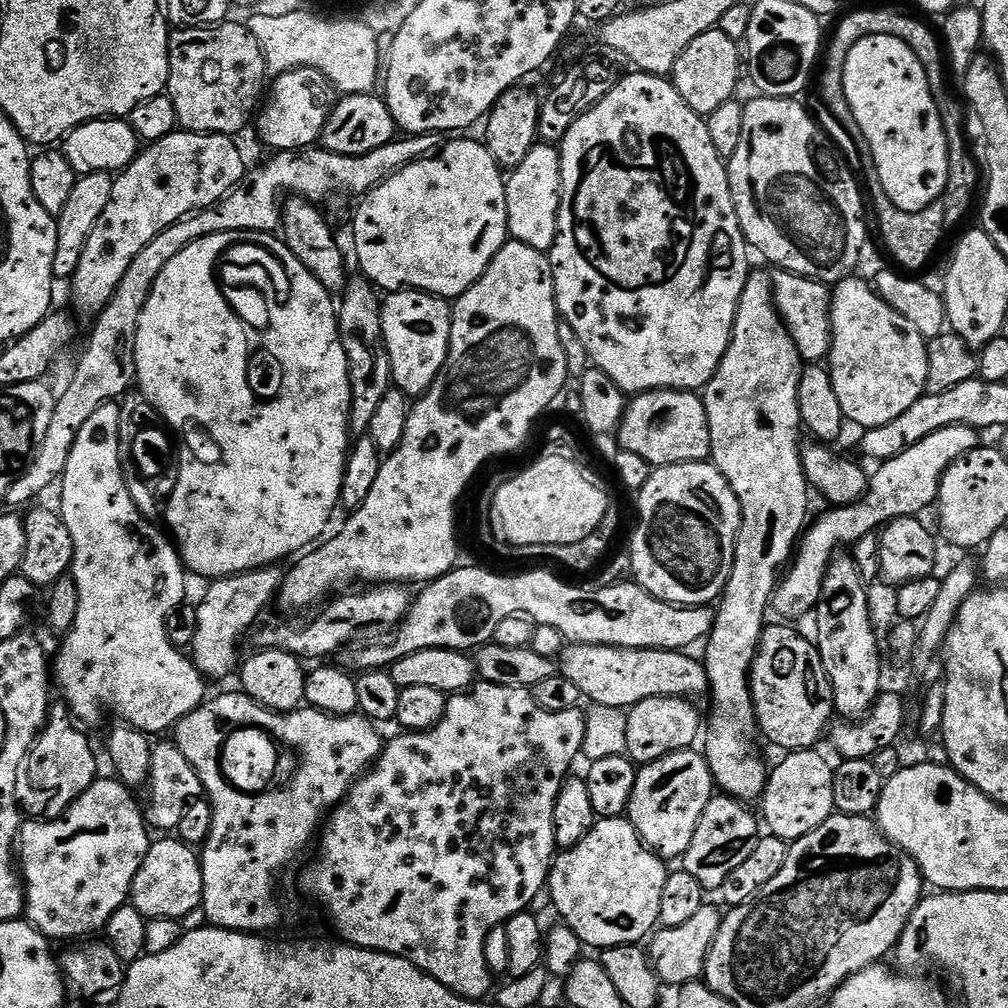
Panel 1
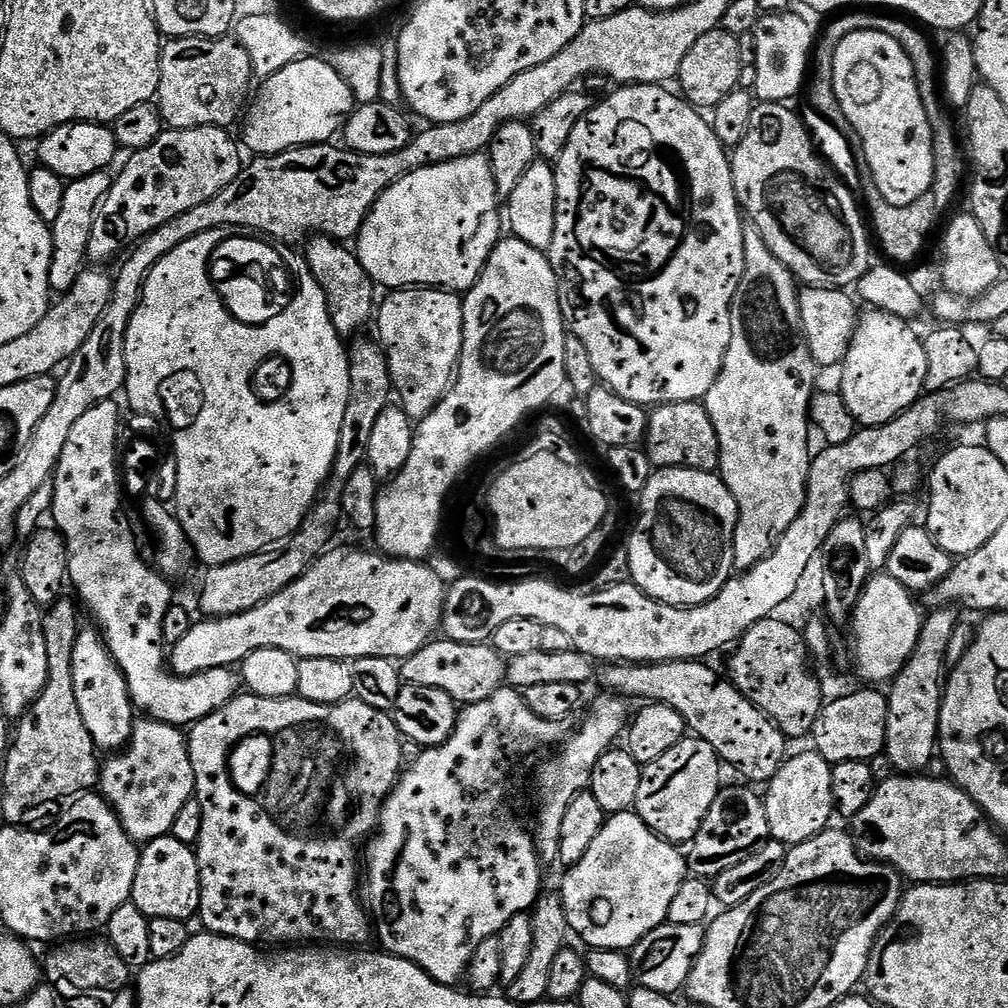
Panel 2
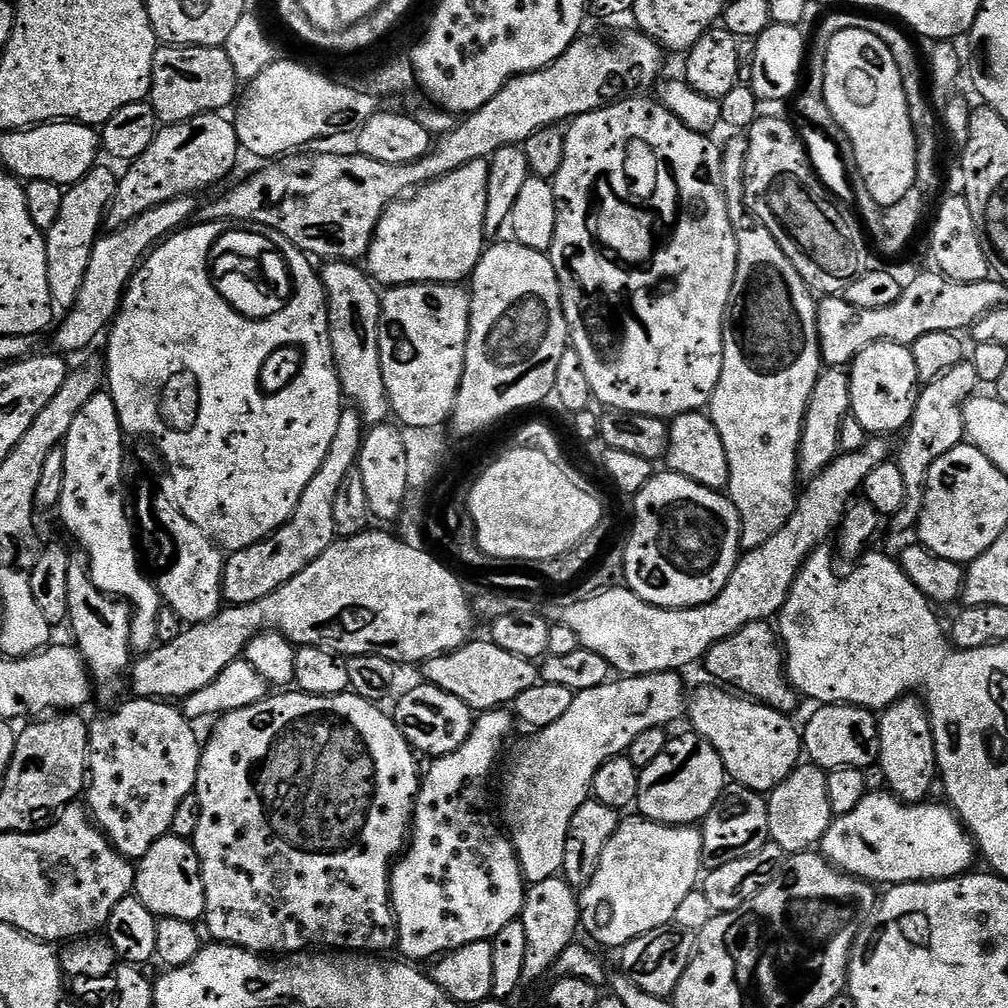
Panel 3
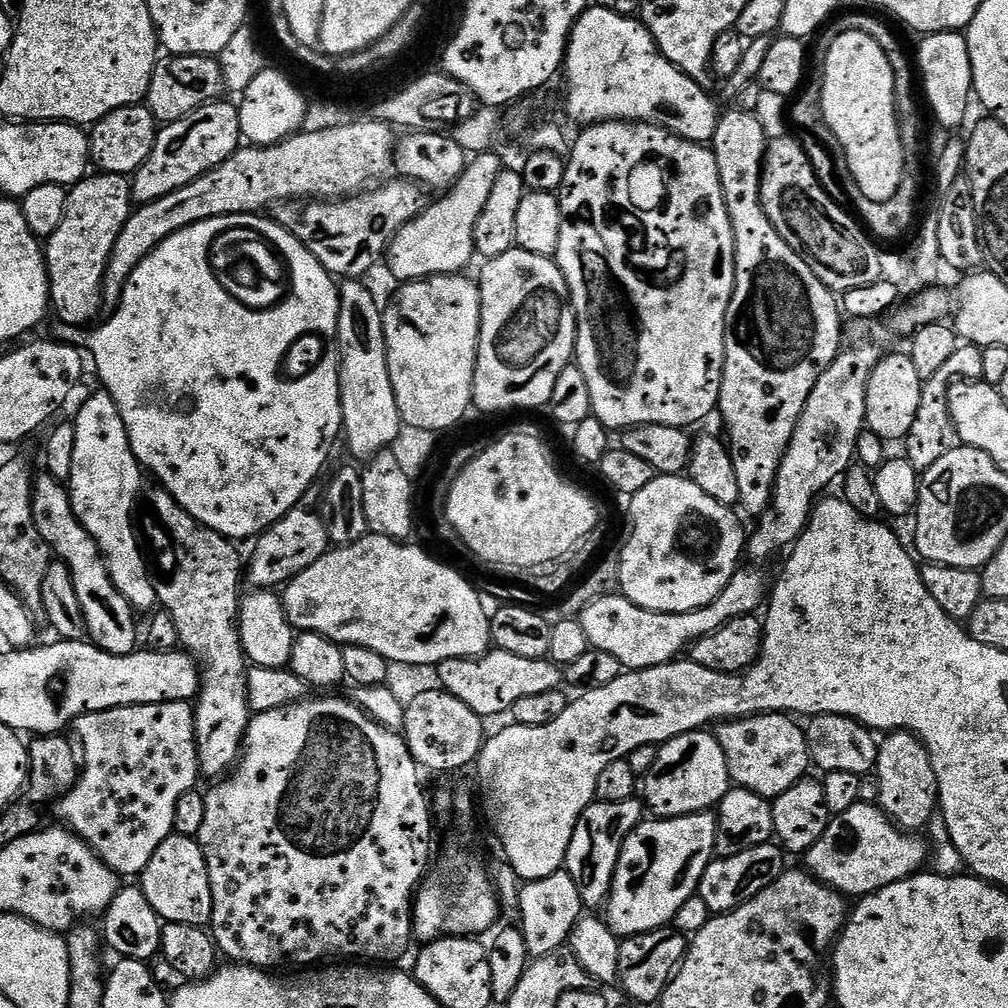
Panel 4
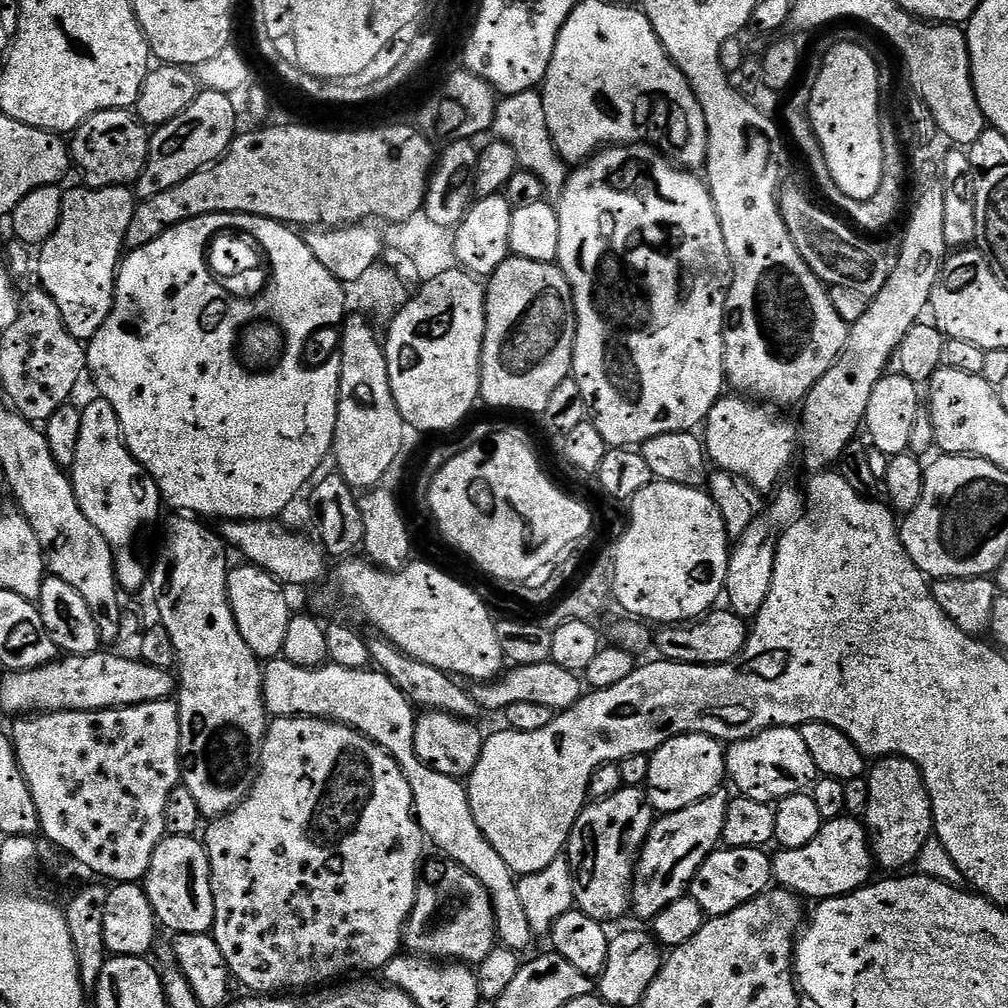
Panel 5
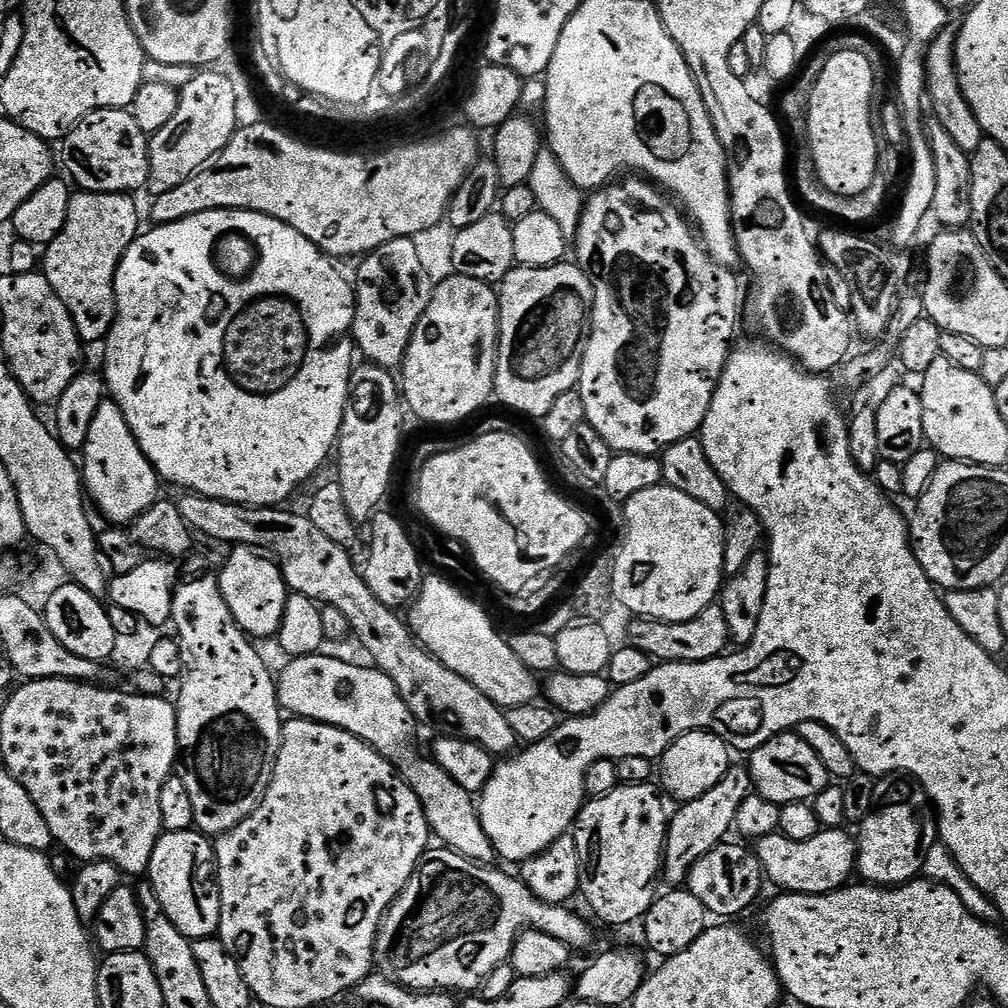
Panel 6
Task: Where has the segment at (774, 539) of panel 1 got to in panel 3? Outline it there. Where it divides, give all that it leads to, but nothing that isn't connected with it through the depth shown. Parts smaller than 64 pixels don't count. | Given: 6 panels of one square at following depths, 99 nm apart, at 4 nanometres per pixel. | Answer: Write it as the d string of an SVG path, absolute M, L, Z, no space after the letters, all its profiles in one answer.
M740 135L734 137L728 145L725 143L720 154L720 184L724 187L724 197L728 203L730 222L734 226L734 234L736 235L738 266L736 267L732 293L728 299L728 313L724 316L724 365L722 366L722 374L718 378L718 386L712 391L712 403L710 405L712 421L714 426L718 426L718 434L722 434L722 446L726 446L726 462L730 462L730 478L728 479L726 495L740 515L740 547L744 550L762 546L762 542L770 542L770 538L774 538L774 534L778 534L778 530L782 530L782 526L786 526L790 514L794 514L798 499L796 480L798 481L798 469L800 467L800 439L804 429L804 415L808 409L810 394L814 394L814 386L822 371L820 335L816 321L817 297L802 278L802 274L798 274L798 270L794 270L794 262L790 262L790 258L786 258L786 254L782 254L782 250L778 246L778 242L774 242L770 230L766 230L766 226L762 226L762 222L749 212L748 206L744 202L747 149L748 141L743 135Z

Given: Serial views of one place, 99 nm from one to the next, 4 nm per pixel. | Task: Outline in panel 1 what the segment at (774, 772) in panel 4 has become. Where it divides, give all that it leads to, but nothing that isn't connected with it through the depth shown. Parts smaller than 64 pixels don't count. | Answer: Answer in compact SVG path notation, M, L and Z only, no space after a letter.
M569 643L558 657L559 675L570 678L574 686L578 686L581 697L592 704L614 706L629 709L646 698L662 698L663 696L683 696L685 698L707 697L708 672L699 659L696 660L687 651L671 652L665 648L611 648L601 644Z

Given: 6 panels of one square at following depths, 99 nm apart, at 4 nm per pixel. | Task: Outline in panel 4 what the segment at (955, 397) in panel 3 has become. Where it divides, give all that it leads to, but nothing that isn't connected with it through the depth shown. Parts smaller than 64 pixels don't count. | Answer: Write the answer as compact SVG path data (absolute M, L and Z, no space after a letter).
M960 345L954 355L946 361L946 364L926 381L923 381L920 390L918 411L914 416L914 423L902 441L905 448L903 455L914 468L923 472L934 464L948 451L951 437L951 416L948 406L948 390L951 383L956 381L974 382L980 379L982 374L982 350L975 345Z

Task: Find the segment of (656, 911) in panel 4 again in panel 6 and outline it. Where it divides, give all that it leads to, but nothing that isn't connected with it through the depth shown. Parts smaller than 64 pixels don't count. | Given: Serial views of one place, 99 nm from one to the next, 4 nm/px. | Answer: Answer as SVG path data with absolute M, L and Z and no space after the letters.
M729 767L727 774L702 798L689 800L681 803L677 812L671 813L668 821L668 839L664 845L664 862L662 865L663 879L668 879L672 886L680 886L685 883L698 858L702 858L711 848L716 847L725 839L724 836L729 831L733 831L738 806L746 802L746 798L753 795L752 775L749 774L747 767Z

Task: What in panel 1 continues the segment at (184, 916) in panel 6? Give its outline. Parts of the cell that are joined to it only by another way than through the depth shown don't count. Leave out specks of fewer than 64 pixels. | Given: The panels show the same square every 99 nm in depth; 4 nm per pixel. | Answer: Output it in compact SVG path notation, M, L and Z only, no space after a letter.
M179 838L173 840L160 840L149 843L148 853L138 866L138 874L134 874L131 907L137 908L148 920L154 918L174 918L183 921L190 910L201 907L202 870L200 869L201 857L195 847L189 846Z

